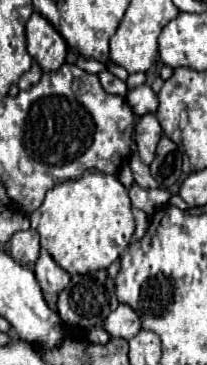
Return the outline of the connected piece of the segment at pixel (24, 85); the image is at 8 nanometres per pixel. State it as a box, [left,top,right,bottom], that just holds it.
[17,63,43,91]

